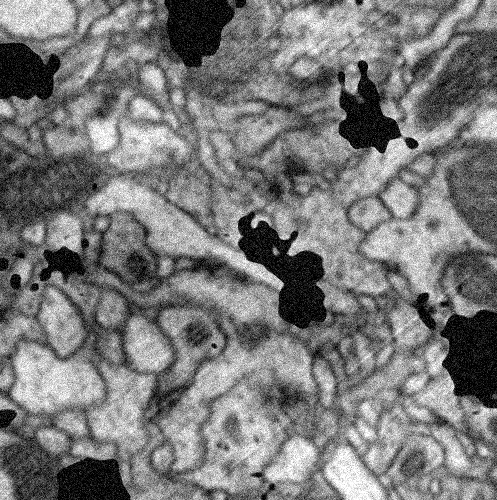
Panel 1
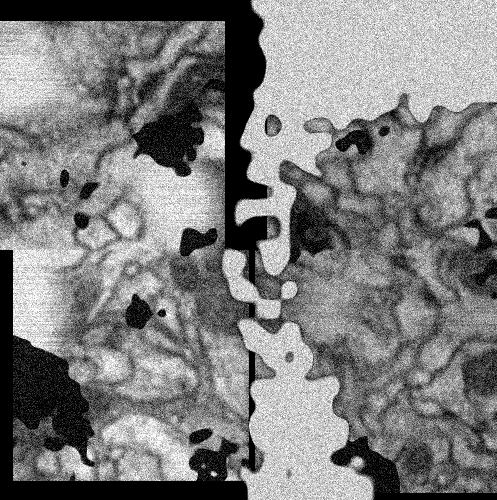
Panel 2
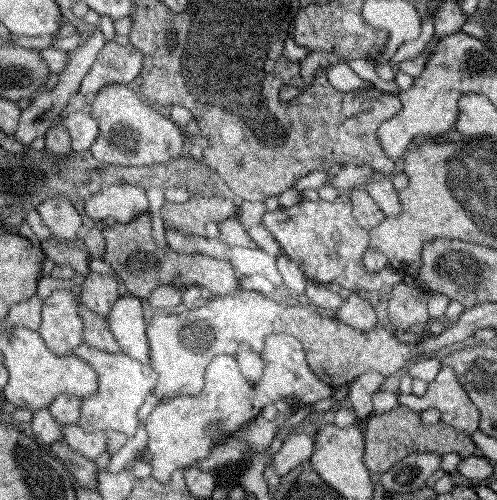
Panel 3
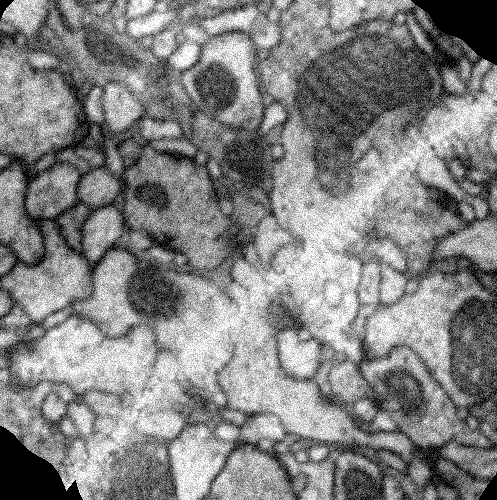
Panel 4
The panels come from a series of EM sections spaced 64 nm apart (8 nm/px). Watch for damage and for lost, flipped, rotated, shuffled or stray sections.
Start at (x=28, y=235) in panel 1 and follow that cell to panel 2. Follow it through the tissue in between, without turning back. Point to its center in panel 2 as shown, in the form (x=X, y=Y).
(x=47, y=462)

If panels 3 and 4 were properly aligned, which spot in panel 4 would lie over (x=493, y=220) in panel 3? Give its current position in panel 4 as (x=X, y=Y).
(x=463, y=375)

